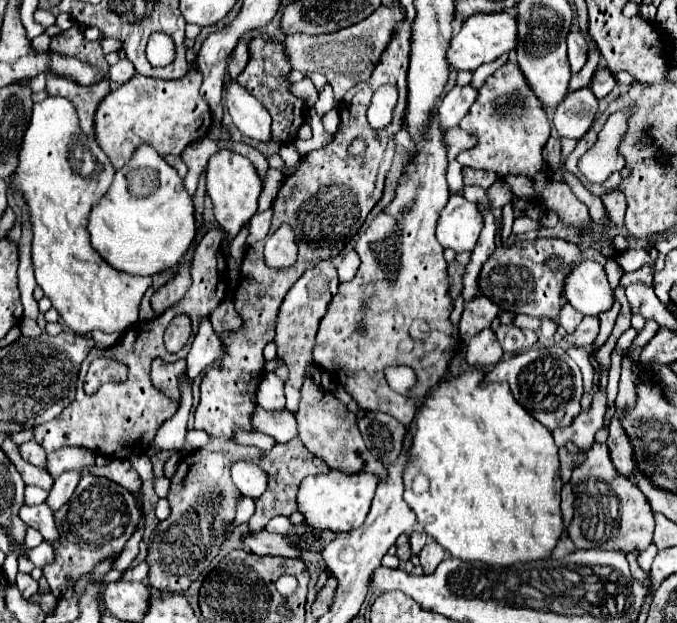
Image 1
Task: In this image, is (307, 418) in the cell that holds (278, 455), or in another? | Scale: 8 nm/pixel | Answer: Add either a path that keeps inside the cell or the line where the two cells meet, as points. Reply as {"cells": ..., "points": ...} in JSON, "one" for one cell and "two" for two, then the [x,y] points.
{"cells":"two","points":[[298,436],[300,441],[314,455],[321,457],[321,460],[324,460],[329,468]]}

